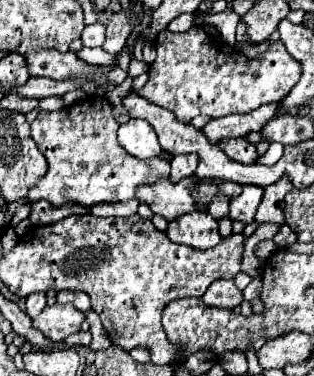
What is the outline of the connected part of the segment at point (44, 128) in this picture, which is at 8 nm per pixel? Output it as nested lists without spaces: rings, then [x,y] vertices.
[[[88,97],[74,107],[40,111],[30,125],[32,139],[48,159],[48,173],[28,191],[30,203],[44,199],[54,207],[62,207],[64,203],[80,203],[90,207],[104,201],[128,201],[134,199],[138,185],[146,185],[146,181],[154,183],[160,179],[170,179],[168,161],[160,157],[136,159],[118,145],[118,123],[112,117],[110,103],[106,101]]]

